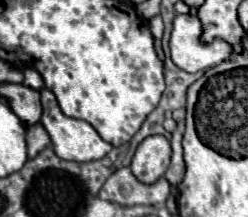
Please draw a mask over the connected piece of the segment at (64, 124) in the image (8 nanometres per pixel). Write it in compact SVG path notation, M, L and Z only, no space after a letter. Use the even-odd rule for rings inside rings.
M46 88L40 90L40 102L44 108L40 122L46 128L58 158L92 162L104 158L112 150L112 144L104 142L88 122L66 116L58 108L52 92L48 92Z

